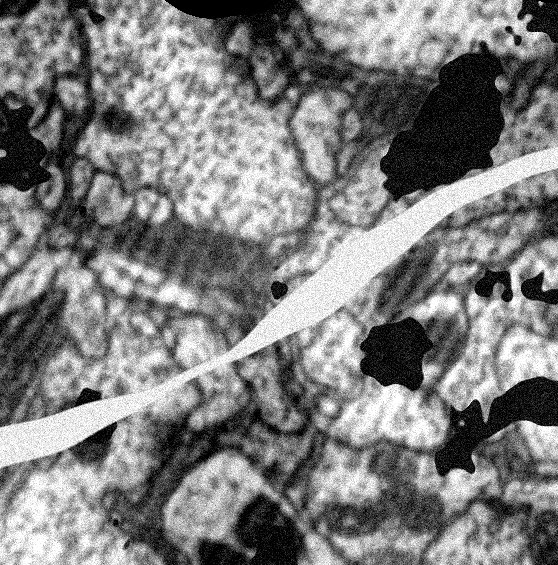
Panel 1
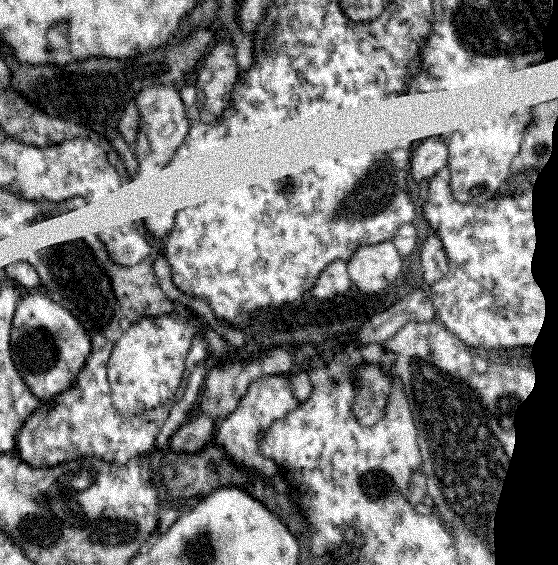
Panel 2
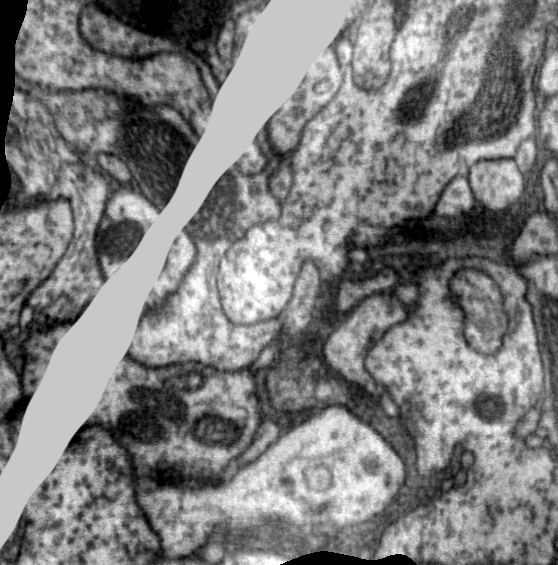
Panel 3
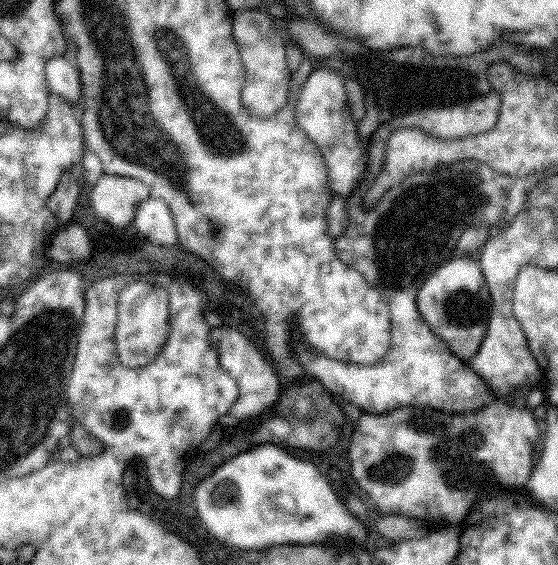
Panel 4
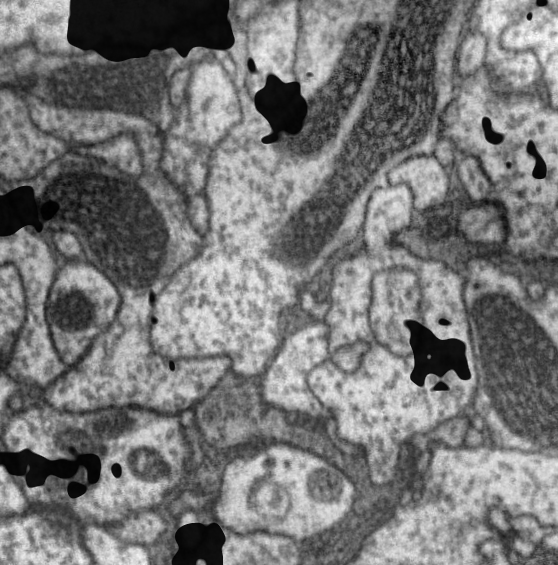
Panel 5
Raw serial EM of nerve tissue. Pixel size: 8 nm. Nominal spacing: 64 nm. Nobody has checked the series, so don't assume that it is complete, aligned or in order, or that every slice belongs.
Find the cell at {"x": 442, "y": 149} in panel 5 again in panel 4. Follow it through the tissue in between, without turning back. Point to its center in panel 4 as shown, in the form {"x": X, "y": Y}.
{"x": 91, "y": 169}

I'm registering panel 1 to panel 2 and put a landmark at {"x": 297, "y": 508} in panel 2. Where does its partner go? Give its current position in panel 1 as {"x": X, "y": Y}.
{"x": 170, "y": 466}

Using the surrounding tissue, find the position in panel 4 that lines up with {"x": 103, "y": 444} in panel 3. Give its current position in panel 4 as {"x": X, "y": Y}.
{"x": 492, "y": 497}

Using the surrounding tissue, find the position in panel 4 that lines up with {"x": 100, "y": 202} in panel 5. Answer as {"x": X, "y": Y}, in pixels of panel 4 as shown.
{"x": 437, "y": 202}

